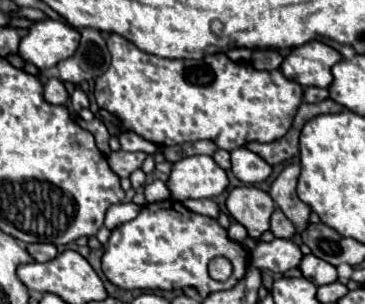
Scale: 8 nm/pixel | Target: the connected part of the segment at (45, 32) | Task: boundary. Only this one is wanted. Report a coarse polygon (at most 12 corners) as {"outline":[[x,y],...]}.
{"outline":[[35,21],[19,53],[41,71],[75,55],[65,21]]}

